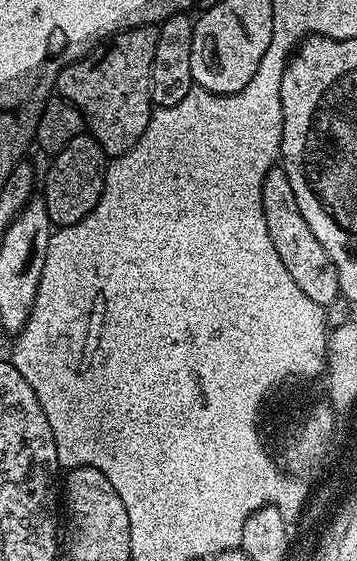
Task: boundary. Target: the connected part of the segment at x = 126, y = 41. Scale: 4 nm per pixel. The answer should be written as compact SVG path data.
M153 26L127 27L125 31L110 36L90 54L79 59L77 63L70 64L58 75L57 94L78 108L85 130L93 135L107 156L117 157L125 151L131 151L148 129L148 121L152 114L150 74L152 61L156 57L157 40L158 32Z

